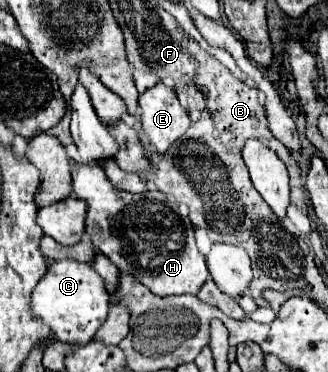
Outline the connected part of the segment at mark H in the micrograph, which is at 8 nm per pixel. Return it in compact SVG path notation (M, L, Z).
M76 163L72 167L72 195L76 199L84 199L88 205L86 215L86 233L90 235L94 247L106 255L120 273L128 273L136 277L142 285L146 285L154 295L184 295L184 293L198 293L198 289L208 279L208 267L204 255L198 251L194 241L194 231L182 231L178 221L172 223L170 211L154 211L154 195L152 191L146 193L128 193L114 189L108 181L104 169L98 165Z

